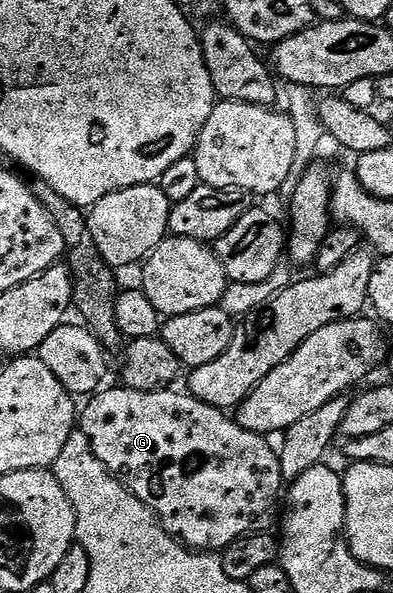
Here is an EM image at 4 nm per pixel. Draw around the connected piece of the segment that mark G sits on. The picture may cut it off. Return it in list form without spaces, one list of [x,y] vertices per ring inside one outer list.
[[[117,387],[99,390],[85,401],[80,431],[90,443],[92,454],[133,496],[154,511],[168,535],[191,550],[218,554],[232,542],[254,532],[266,532],[273,520],[275,523],[284,481],[277,451],[270,449],[265,435],[244,430],[237,419],[229,420],[223,409],[208,406],[185,391],[141,392]]]

